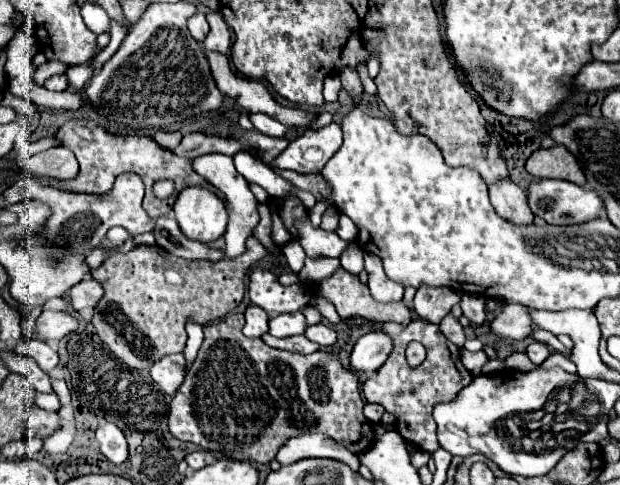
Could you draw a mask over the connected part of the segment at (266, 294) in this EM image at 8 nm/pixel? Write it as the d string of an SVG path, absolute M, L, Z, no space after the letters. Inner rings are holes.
M257 268L251 274L249 298L253 304L261 306L267 314L297 312L309 304L309 290L303 284L281 286L271 272Z

